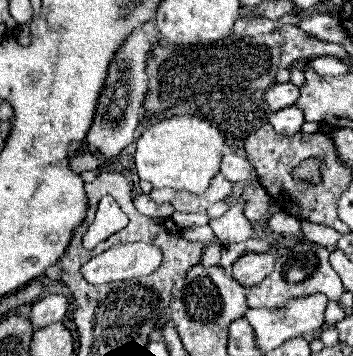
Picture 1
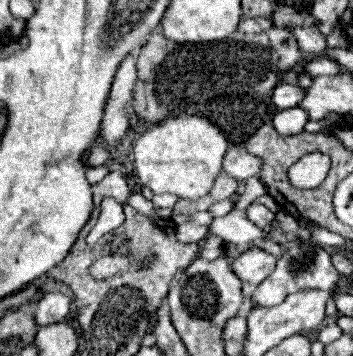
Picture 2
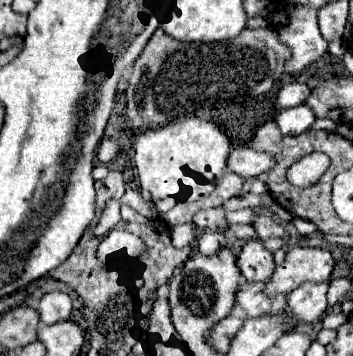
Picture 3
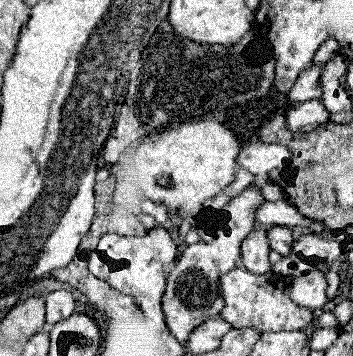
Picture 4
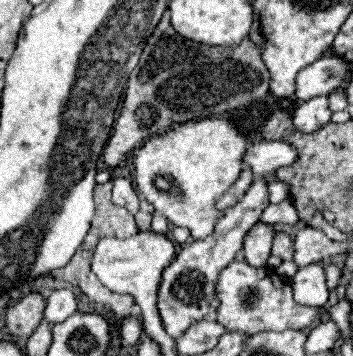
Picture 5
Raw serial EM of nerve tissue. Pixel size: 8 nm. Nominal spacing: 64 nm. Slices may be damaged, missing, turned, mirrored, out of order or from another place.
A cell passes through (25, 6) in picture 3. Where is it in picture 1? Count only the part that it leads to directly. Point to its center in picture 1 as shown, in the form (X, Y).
(21, 7)

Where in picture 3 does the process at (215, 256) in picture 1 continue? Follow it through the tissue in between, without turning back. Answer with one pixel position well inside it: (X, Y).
(208, 244)

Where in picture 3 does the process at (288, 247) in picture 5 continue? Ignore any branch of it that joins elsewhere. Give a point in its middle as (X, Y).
(268, 229)

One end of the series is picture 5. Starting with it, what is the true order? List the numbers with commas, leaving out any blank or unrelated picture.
5, 4, 3, 2, 1

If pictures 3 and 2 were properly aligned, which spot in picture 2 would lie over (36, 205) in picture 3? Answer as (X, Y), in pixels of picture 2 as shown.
(36, 205)

